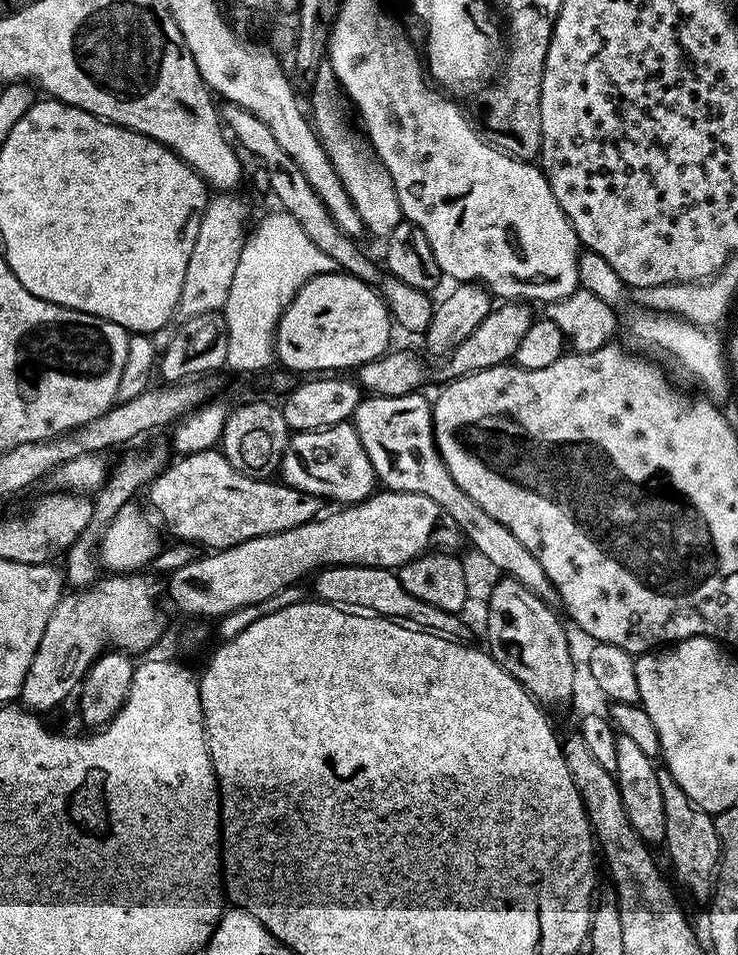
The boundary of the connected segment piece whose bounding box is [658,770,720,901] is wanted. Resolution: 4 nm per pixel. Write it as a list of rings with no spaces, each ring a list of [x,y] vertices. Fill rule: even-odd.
[[[666,770],[658,771],[658,786],[661,787],[662,806],[666,814],[663,847],[668,848],[676,880],[694,899],[707,901],[712,895],[720,862],[720,839],[713,813],[703,812],[694,802],[690,802],[690,798],[686,798],[686,790],[682,790],[682,786],[678,786]]]

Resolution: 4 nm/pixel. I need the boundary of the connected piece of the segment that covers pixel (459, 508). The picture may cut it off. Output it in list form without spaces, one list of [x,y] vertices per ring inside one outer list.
[[[419,391],[407,392],[401,396],[369,395],[361,399],[360,405],[352,414],[350,423],[366,452],[377,481],[385,489],[394,492],[426,494],[430,502],[438,502],[441,513],[448,516],[457,533],[464,536],[476,547],[476,552],[488,564],[493,564],[507,579],[517,580],[526,590],[533,592],[538,599],[552,606],[557,603],[556,588],[550,582],[542,562],[502,526],[496,518],[490,518],[476,503],[450,478],[436,448],[432,436],[432,406],[429,397],[420,396]]]

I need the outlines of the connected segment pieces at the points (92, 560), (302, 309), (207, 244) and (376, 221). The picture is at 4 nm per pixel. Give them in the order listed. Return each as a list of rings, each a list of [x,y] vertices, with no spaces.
[[[148,448],[145,452],[128,452],[115,465],[111,465],[110,471],[105,479],[104,485],[97,488],[92,500],[92,517],[82,530],[82,534],[71,546],[68,547],[66,555],[62,560],[62,575],[66,581],[67,587],[72,590],[83,590],[95,584],[98,579],[98,549],[100,546],[100,535],[106,530],[106,526],[114,518],[114,514],[133,499],[132,495],[136,491],[147,489],[148,485],[164,471],[169,463],[169,449]]]
[[[333,270],[310,278],[286,306],[274,333],[274,356],[278,364],[280,360],[281,369],[293,374],[304,372],[307,368],[324,368],[320,370],[336,374],[344,370],[340,368],[355,370],[360,365],[385,355],[390,348],[388,343],[392,340],[392,332],[394,333],[394,321],[388,315],[388,307],[384,305],[379,291],[365,280],[349,276],[343,270]]]
[[[216,194],[213,200],[211,197],[204,215],[199,217],[194,250],[190,250],[190,262],[186,262],[186,279],[182,281],[182,294],[176,307],[176,316],[180,320],[221,311],[230,294],[230,282],[234,282],[234,269],[238,267],[238,258],[242,258],[242,246],[249,227],[247,206],[232,195],[236,194]]]
[[[323,66],[318,70],[310,97],[312,97],[312,112],[310,108],[312,127],[316,129],[316,135],[320,137],[338,178],[342,178],[342,186],[346,186],[346,194],[350,194],[365,229],[380,238],[387,238],[394,230],[394,226],[402,222],[398,194],[394,194],[394,182],[390,182],[386,166],[382,166],[376,153],[361,139],[358,132],[356,137],[355,130],[348,125],[348,116],[344,113],[345,101],[342,99],[342,93],[331,68]]]

